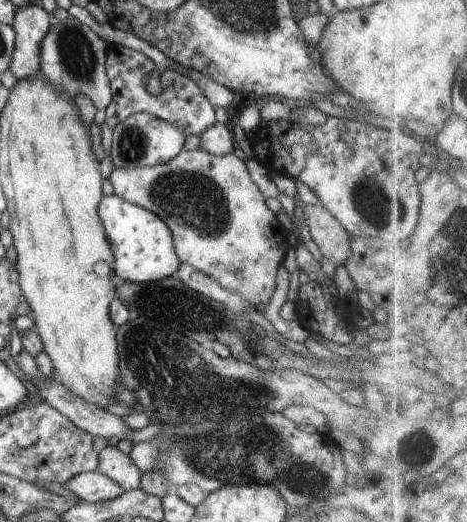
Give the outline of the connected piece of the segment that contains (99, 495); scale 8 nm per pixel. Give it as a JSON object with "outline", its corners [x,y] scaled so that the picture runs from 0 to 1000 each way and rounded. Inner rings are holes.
{"outline":[[[208,902],[171,906],[143,920],[137,933],[156,941],[171,952],[171,958],[184,962],[244,958],[266,943],[253,925]]]}

